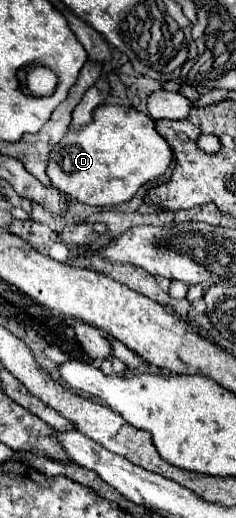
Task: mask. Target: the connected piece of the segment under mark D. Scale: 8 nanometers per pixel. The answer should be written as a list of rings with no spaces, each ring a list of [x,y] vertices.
[[[101,104],[93,110],[93,120],[87,126],[83,126],[79,132],[67,132],[61,138],[61,142],[53,148],[47,166],[47,176],[51,184],[55,184],[55,188],[59,188],[63,194],[83,204],[101,208],[101,206],[115,206],[131,200],[145,182],[163,176],[171,166],[171,160],[173,160],[173,152],[169,144],[157,134],[155,122],[147,114],[135,110],[133,106]]]

